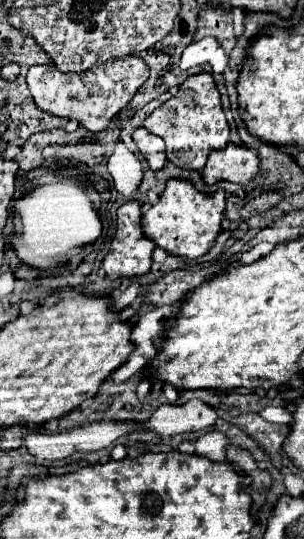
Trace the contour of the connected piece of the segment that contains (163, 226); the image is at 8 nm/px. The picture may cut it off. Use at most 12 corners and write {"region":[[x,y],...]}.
{"region":[[171,179],[141,217],[145,237],[197,259],[221,231],[225,191]]}

